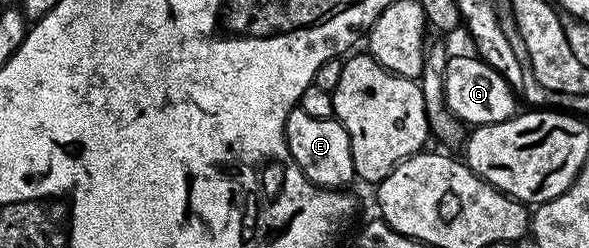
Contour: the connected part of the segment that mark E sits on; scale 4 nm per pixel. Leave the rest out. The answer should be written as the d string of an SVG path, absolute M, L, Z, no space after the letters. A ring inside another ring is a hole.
M300 106L290 112L285 120L285 141L299 170L312 184L320 188L344 189L345 184L354 183L353 159L347 130L338 120L311 118Z

